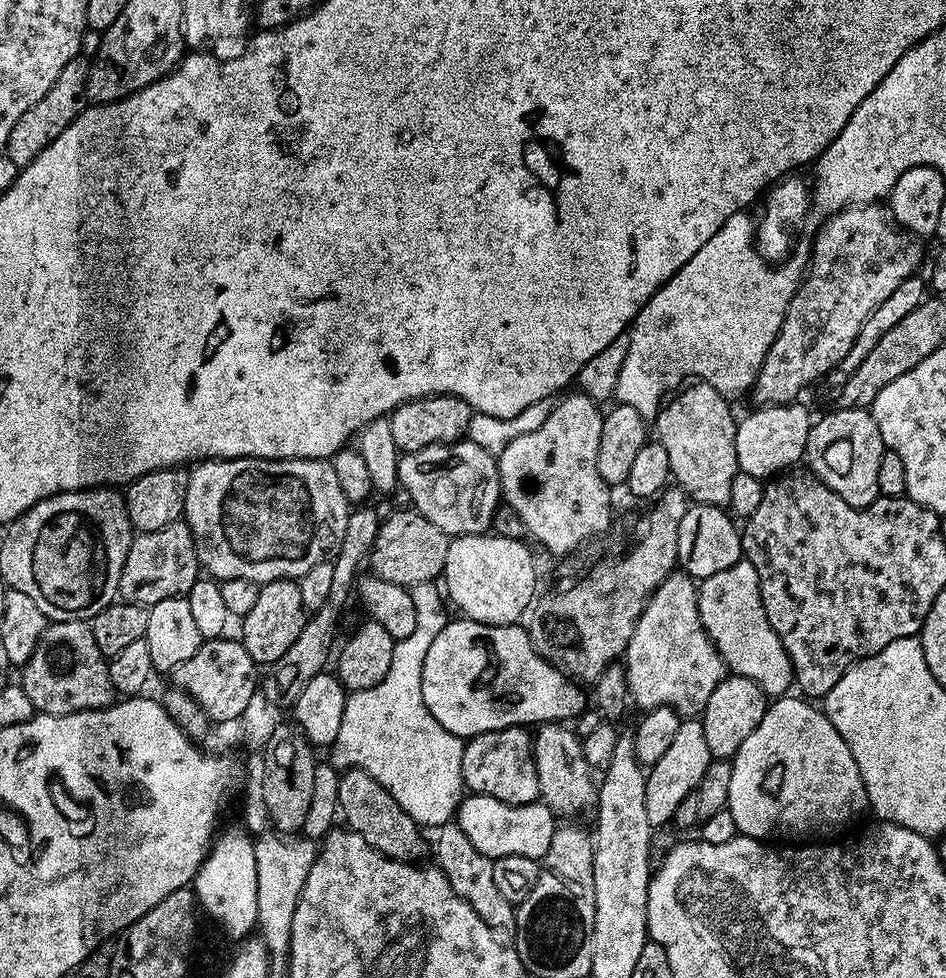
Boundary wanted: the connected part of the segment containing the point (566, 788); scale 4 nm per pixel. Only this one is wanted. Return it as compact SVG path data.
M543 723L532 736L532 757L538 770L539 799L557 818L576 818L579 812L593 807L598 791L597 781L592 781L594 770L586 762L581 737L563 723Z

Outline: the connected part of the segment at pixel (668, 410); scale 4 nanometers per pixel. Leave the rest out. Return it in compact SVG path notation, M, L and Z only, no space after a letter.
M692 382L681 387L671 398L665 399L654 417L654 440L666 449L666 454L670 457L672 480L683 488L689 501L723 509L728 508L730 482L734 482L738 471L738 420L737 417L732 417L732 408L728 404L731 403L725 396L718 394L714 386Z

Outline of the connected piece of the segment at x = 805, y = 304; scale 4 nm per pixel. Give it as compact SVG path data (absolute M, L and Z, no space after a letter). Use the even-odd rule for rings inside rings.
M879 203L854 204L844 208L833 216L827 217L816 232L816 241L812 244L812 260L807 261L806 275L796 288L794 298L788 303L782 326L762 362L756 383L750 389L760 406L769 404L790 404L803 388L811 386L815 380L823 381L833 368L846 358L846 353L854 346L862 322L877 306L886 302L886 297L906 278L917 275L920 259L924 252L917 237L901 230L892 219L887 207Z

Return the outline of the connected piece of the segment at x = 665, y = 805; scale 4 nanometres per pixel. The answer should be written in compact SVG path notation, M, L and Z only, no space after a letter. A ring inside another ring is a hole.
M699 718L681 719L678 734L674 742L658 762L647 769L644 785L646 786L646 818L650 818L653 829L660 830L664 823L671 821L675 811L681 805L682 798L696 791L706 766L713 760L710 746L706 746L706 734Z

